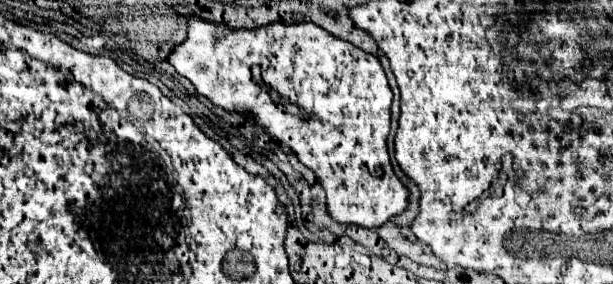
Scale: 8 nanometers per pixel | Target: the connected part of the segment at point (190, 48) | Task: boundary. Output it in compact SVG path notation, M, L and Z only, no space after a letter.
M192 16L188 22L188 38L186 42L182 42L168 58L168 62L176 68L178 74L186 76L198 90L198 94L206 96L208 100L212 100L214 104L226 108L226 110L234 110L234 112L250 112L256 118L256 124L262 126L264 130L268 130L268 134L272 138L276 138L278 142L290 146L298 160L308 166L310 170L314 170L314 174L318 176L322 188L326 190L328 196L328 212L336 222L342 224L358 224L364 228L378 228L384 222L388 222L390 218L398 216L400 212L404 212L408 208L410 202L410 190L398 180L398 176L392 170L390 158L388 158L388 148L386 148L386 138L390 132L390 104L392 104L392 90L388 86L386 74L378 62L376 56L366 54L364 50L352 46L350 42L344 42L332 34L328 34L324 28L312 24L312 22L302 22L302 24L270 24L270 26L262 26L256 30L232 30L226 26L214 26L210 22L200 20L198 16Z

